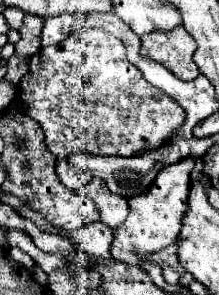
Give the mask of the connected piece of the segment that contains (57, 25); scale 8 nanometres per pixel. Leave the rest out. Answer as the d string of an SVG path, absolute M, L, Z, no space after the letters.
M55 16L45 20L45 26L41 30L41 46L53 46L53 44L57 44L57 40L61 42L61 40L67 38L67 34L71 30L65 30L65 26L67 26L65 24L65 18L59 18L59 20L61 22L57 22Z

